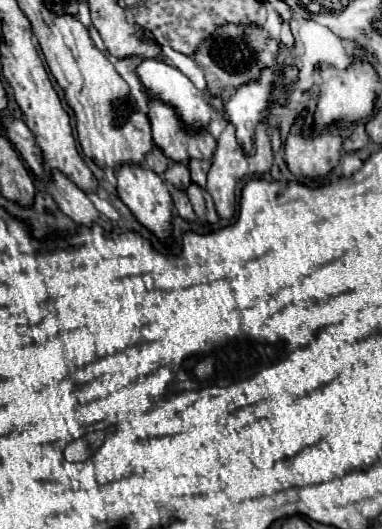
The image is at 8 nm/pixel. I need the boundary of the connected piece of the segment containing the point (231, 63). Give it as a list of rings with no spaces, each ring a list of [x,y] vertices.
[[[222,24],[196,48],[192,60],[202,68],[210,94],[218,98],[226,90],[236,90],[258,80],[264,68],[276,68],[278,52],[280,42],[260,24]]]

